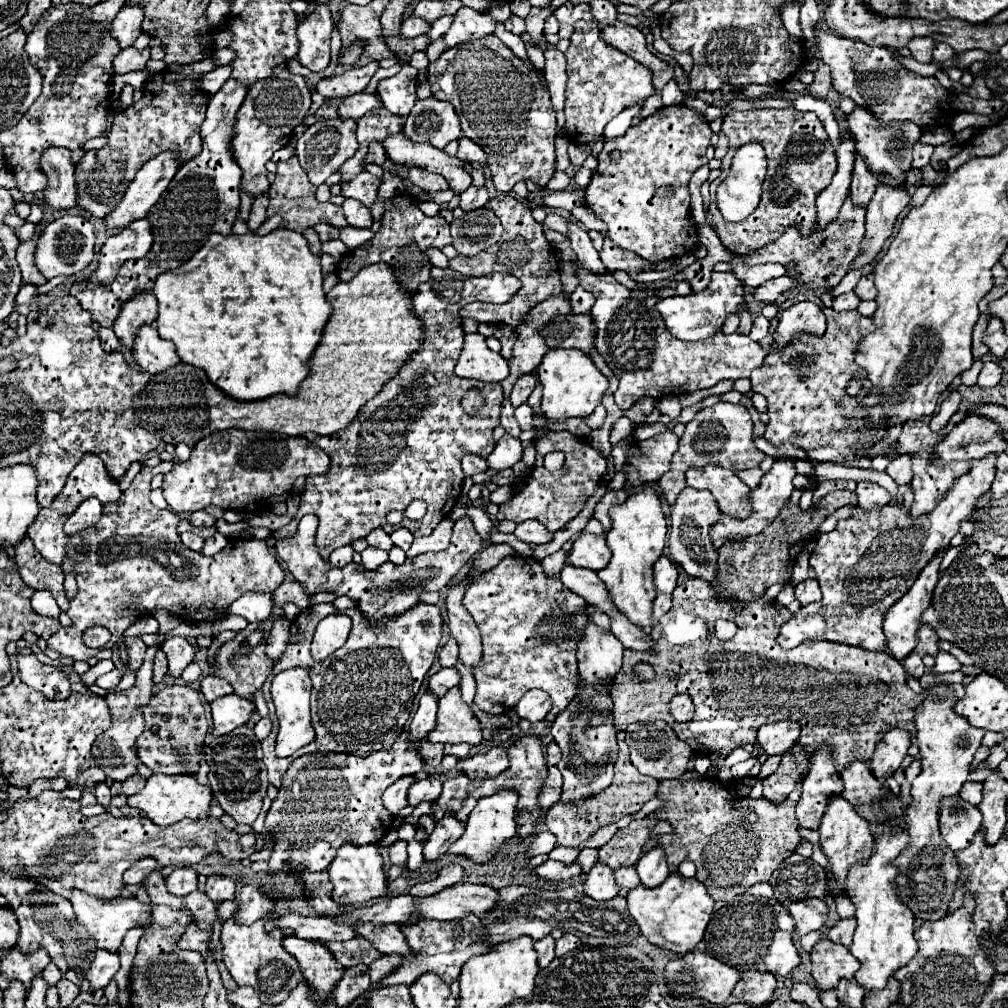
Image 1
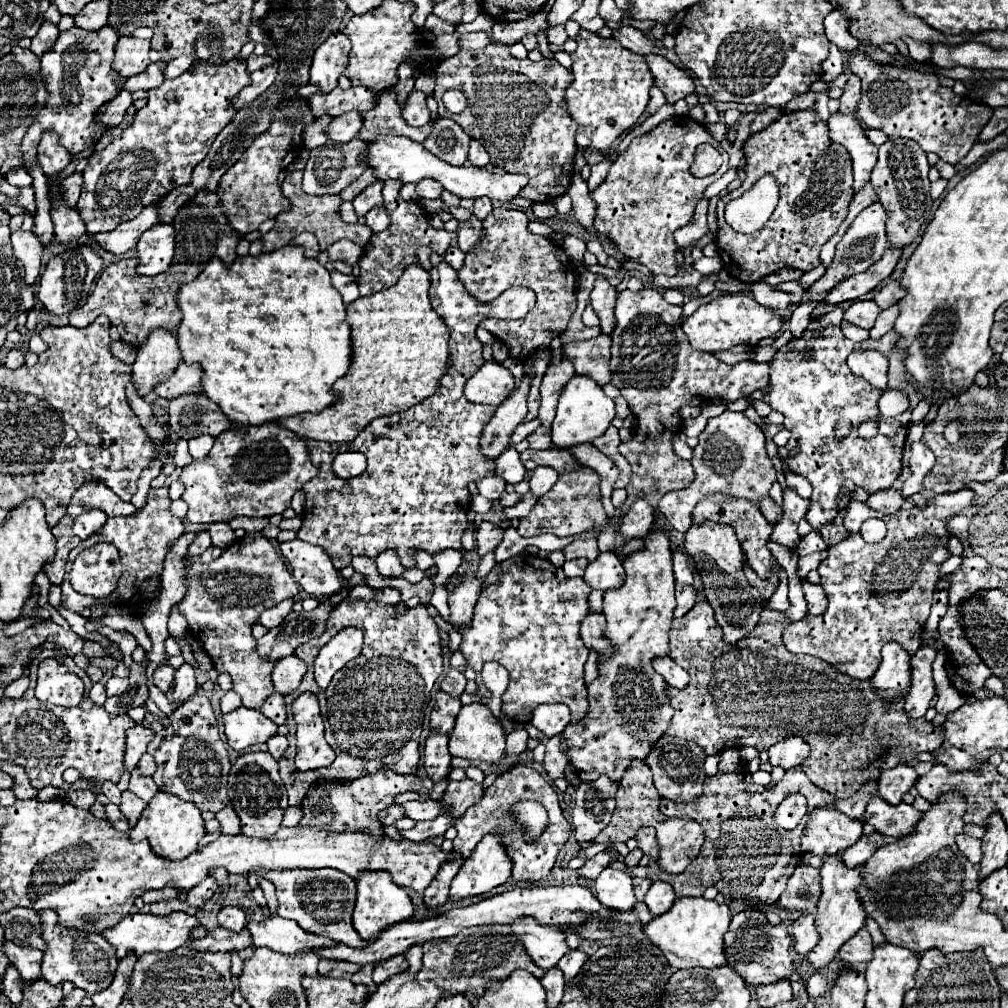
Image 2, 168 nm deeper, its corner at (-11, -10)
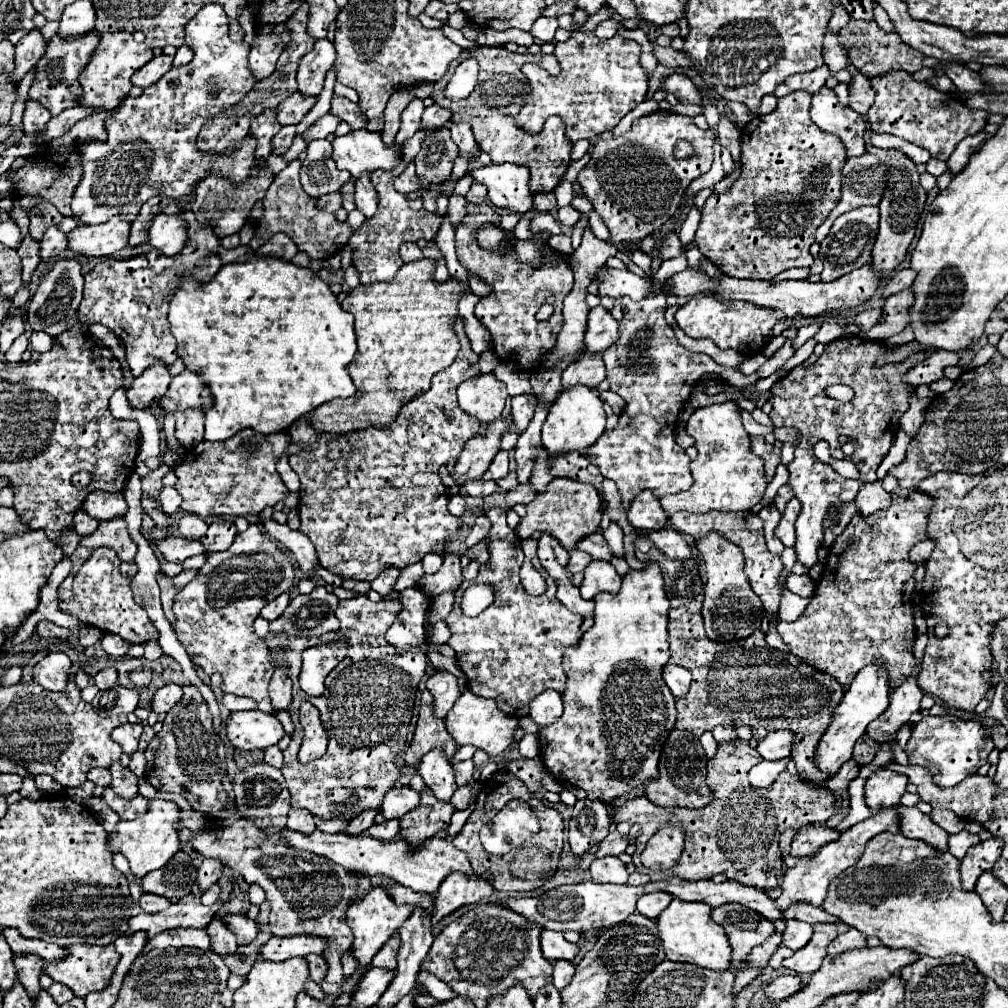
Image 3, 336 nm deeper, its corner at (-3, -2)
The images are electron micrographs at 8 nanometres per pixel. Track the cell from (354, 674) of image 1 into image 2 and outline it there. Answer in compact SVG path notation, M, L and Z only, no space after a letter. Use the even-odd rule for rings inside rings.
M344 600L338 604L330 618L322 638L332 638L332 630L342 630L344 626L354 626L364 632L362 654L336 672L334 682L328 690L318 690L312 676L312 662L316 658L316 638L296 648L296 656L306 662L308 672L294 694L314 692L320 700L322 718L326 724L326 740L336 752L336 760L328 768L314 770L314 774L296 774L296 722L290 712L294 694L288 694L288 726L290 726L290 746L280 758L280 776L290 796L290 806L300 806L308 790L318 782L328 780L356 780L360 776L392 770L396 774L416 774L412 772L420 762L420 734L424 722L424 710L430 702L430 692L438 676L442 674L442 648L438 626L428 614L426 606L416 606L404 614L396 614L396 608L376 600Z

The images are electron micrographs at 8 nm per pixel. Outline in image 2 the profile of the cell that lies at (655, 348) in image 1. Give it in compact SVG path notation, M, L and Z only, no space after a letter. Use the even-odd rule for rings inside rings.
M624 290L616 306L616 330L612 334L612 386L616 386L628 400L632 414L638 418L632 438L618 446L618 452L630 462L632 478L626 486L626 506L638 498L656 506L658 500L672 490L688 488L694 480L694 470L688 460L674 454L672 438L682 430L678 416L682 406L702 406L712 398L726 398L728 402L750 396L768 386L768 364L744 360L736 366L722 364L714 354L692 350L678 318L680 306L668 304L658 290Z

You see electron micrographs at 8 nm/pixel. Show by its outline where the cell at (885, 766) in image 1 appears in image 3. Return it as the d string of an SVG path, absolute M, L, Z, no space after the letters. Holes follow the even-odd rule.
M880 768L870 774L864 786L864 798L870 808L892 808L900 802L900 796L906 792L908 778L888 768Z

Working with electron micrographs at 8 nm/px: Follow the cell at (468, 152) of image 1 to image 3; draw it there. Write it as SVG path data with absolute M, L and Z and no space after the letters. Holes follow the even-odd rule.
M452 124L450 130L452 130L452 140L460 148L460 154L470 156L476 150L476 140L472 136L470 124Z

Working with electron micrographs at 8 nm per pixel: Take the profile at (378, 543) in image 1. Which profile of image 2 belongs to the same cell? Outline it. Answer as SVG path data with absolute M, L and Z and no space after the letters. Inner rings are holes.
M392 550L380 554L380 558L376 558L376 566L378 566L378 572L386 578L402 576L402 572L404 572L404 566L400 564L400 558L396 558L396 554L392 554Z

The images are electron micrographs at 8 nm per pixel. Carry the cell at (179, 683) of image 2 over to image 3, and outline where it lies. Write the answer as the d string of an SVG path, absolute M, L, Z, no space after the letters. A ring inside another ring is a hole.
M174 682L164 684L162 688L156 690L156 694L152 698L152 710L156 714L168 712L180 698L182 698L182 686L180 684L174 684Z

